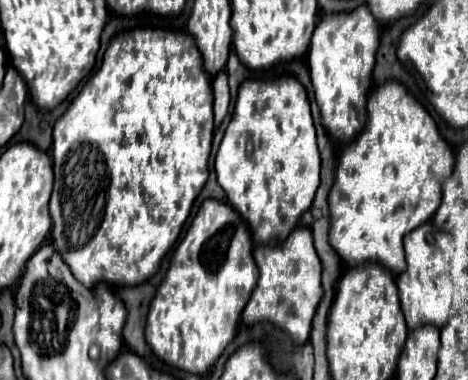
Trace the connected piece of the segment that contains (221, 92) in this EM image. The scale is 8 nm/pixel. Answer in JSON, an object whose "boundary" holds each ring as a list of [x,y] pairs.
{"boundary":[[[225,70],[215,74],[213,92],[215,92],[215,126],[219,126],[227,114],[227,108],[229,108],[229,86],[227,86],[227,72]]]}

